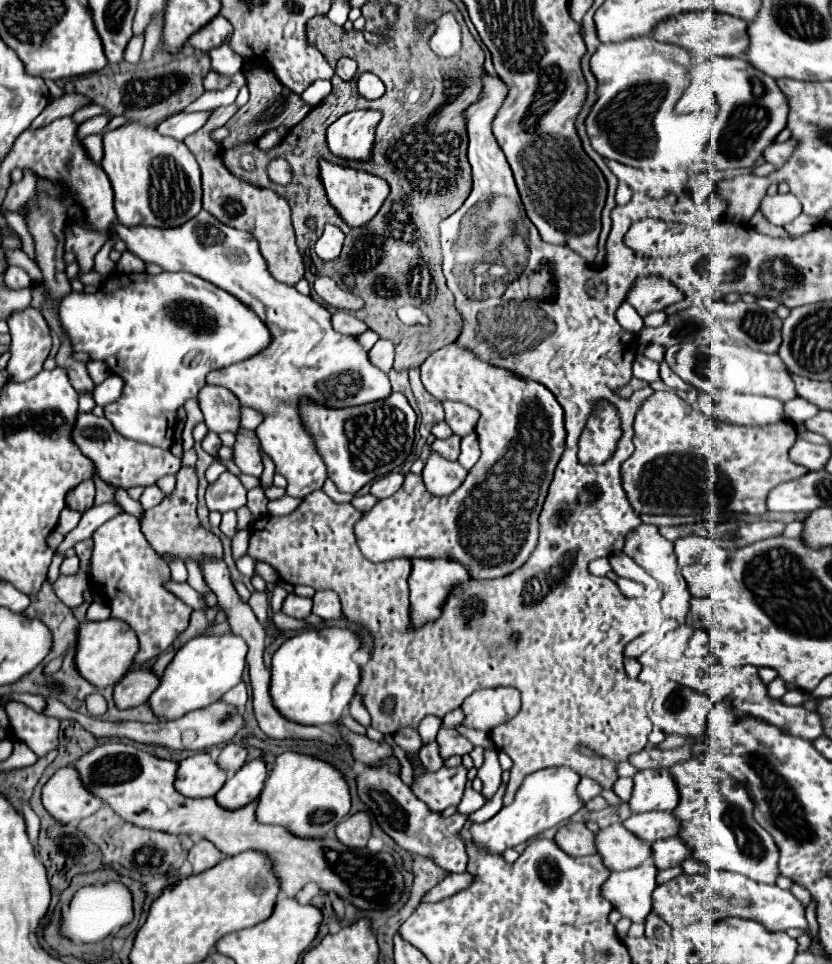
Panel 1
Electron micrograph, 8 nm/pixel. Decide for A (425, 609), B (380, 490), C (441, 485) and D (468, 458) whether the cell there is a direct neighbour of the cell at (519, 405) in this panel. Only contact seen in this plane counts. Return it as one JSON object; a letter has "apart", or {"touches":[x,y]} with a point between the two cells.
{"A":{"touches":[447,559]},"B":{"touches":[395,492]},"C":{"touches":[441,495]},"D":{"touches":[479,449]}}

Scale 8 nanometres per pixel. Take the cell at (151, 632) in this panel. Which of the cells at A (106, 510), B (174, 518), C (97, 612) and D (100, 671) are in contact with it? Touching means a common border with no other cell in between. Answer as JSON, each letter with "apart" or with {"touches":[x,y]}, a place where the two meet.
{"A":{"touches":[106,521]},"B":{"touches":[147,540]},"C":{"touches":[109,607]},"D":{"touches":[133,631]}}

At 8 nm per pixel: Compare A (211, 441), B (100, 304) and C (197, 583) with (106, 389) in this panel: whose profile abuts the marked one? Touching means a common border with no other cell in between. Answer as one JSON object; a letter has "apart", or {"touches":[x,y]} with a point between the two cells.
{"A":"apart","B":{"touches":[121,390]},"C":"apart"}

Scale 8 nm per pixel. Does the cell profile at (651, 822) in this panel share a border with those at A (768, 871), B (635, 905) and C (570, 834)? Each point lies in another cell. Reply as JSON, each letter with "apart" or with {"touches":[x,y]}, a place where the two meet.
{"A":{"touches":[678,822]},"B":"apart","C":"apart"}

